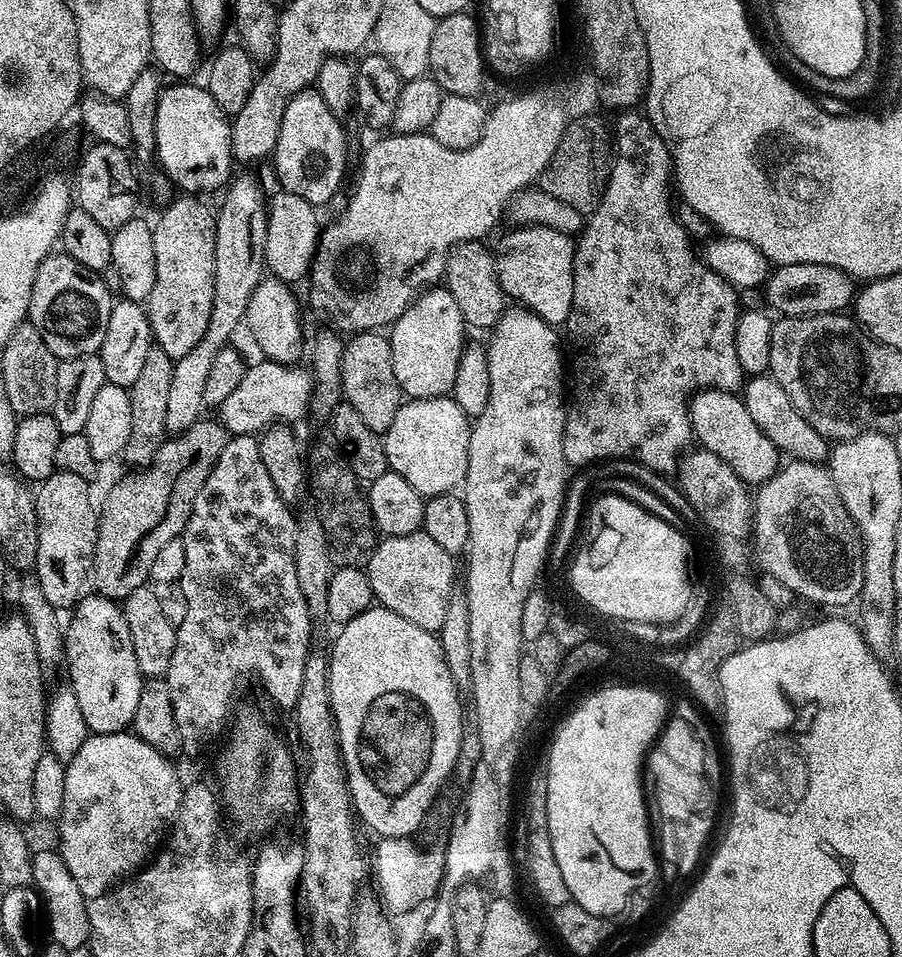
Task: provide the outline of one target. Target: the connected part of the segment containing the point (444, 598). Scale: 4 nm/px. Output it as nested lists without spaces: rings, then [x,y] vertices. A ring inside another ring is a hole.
[[[423,530],[402,534],[401,536],[385,536],[375,545],[372,556],[366,563],[368,581],[372,587],[375,603],[382,608],[390,609],[394,614],[406,618],[406,622],[414,622],[422,630],[439,633],[442,622],[446,618],[448,599],[454,594],[452,583],[456,580],[456,564],[453,553],[446,552]]]

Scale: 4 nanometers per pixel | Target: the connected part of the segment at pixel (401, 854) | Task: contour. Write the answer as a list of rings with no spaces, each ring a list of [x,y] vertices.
[[[386,836],[375,841],[376,853],[372,856],[372,876],[376,879],[377,888],[375,891],[378,893],[380,907],[393,917],[400,916],[419,904],[427,905],[435,901],[444,879],[443,847],[437,846],[426,852],[414,841],[407,836]]]

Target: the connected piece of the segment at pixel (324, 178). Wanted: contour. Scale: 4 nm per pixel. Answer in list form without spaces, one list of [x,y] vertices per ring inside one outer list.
[[[314,90],[299,92],[286,106],[282,114],[282,122],[278,130],[278,142],[274,153],[276,160],[276,176],[280,179],[279,187],[290,194],[298,194],[298,198],[306,198],[306,202],[323,206],[336,196],[344,174],[344,160],[346,146],[344,144],[344,130],[340,126],[341,119],[333,115],[326,102],[322,102],[322,94]]]

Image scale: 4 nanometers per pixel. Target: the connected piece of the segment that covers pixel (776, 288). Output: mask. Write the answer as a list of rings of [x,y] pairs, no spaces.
[[[781,264],[771,269],[766,291],[769,304],[767,307],[773,313],[780,312],[776,314],[784,316],[817,316],[827,312],[844,312],[847,304],[849,307],[853,303],[858,288],[853,277],[834,266]]]

